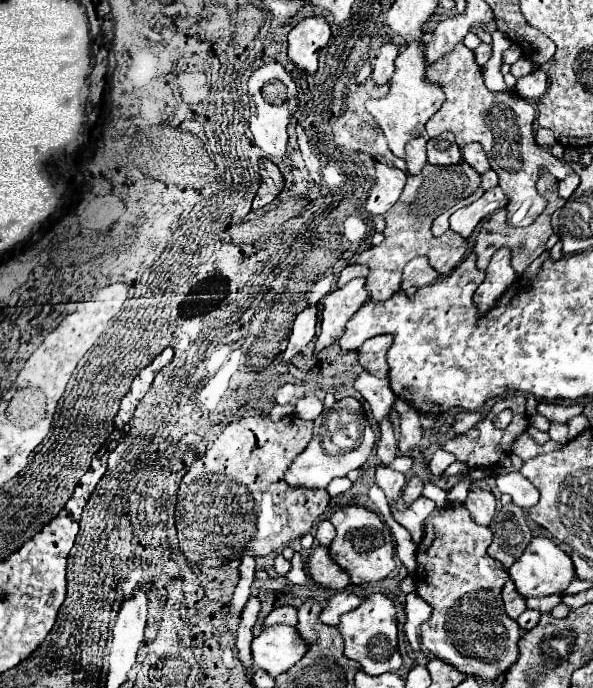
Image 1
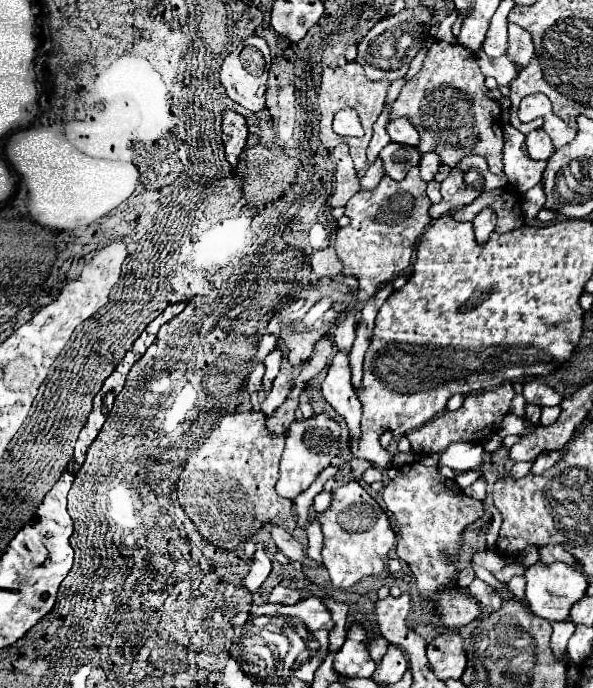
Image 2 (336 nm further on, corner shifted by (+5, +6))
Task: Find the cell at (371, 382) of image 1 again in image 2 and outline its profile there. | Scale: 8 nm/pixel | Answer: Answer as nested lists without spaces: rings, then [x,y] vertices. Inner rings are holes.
[[[349,314],[345,320],[341,320],[333,330],[333,340],[339,350],[351,350],[355,340],[355,314]]]

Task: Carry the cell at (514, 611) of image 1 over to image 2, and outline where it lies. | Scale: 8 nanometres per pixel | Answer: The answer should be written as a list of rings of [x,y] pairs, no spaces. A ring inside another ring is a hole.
[[[477,578],[469,584],[469,594],[479,602],[479,606],[481,606],[483,612],[499,610],[499,606],[501,606],[499,592],[495,592],[489,584],[485,584],[485,582],[477,580]]]

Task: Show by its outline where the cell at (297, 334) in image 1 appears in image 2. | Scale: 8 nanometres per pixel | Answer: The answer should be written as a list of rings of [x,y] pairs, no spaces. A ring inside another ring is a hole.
[[[275,348],[275,350],[273,350],[273,352],[263,360],[263,364],[265,364],[263,390],[269,392],[269,390],[271,390],[271,384],[273,384],[273,380],[275,380],[275,376],[279,374],[279,366],[281,366],[281,350]]]

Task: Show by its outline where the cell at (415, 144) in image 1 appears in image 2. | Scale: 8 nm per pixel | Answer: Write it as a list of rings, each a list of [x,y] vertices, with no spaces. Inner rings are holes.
[[[375,160],[373,164],[369,164],[367,172],[361,178],[361,190],[373,190],[379,180],[383,178],[383,168],[381,168],[381,160]]]

